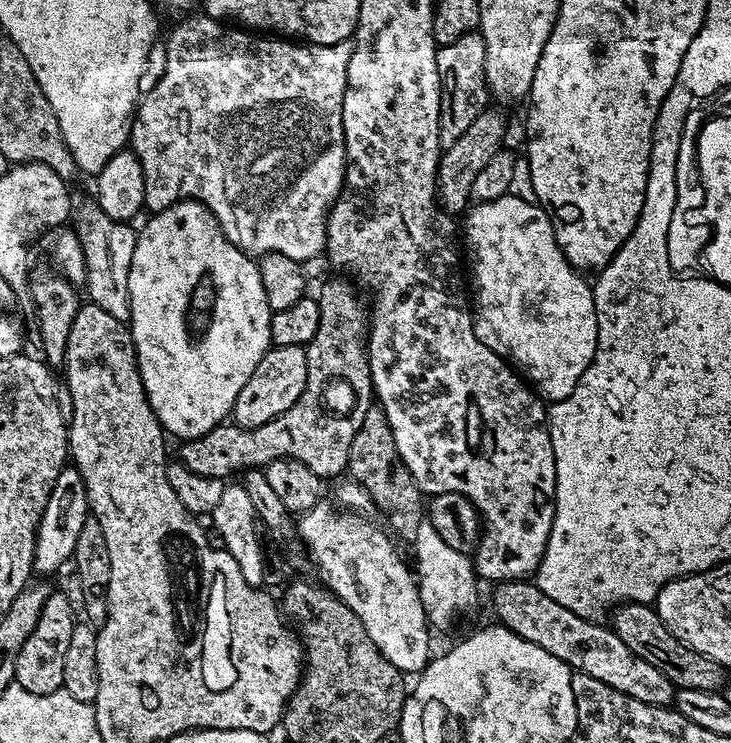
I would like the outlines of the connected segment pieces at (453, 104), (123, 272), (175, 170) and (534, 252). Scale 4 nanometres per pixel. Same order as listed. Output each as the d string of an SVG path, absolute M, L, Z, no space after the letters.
M479 31L462 34L455 42L437 47L436 61L440 75L440 129L438 138L441 149L454 146L458 137L470 127L470 122L478 118L490 104L490 93L486 82L486 42Z
M89 198L89 200L79 201L78 207L74 212L74 229L77 234L77 238L81 240L82 254L85 255L85 266L88 269L85 272L85 280L83 287L88 288L87 299L91 303L102 306L102 310L106 310L106 314L111 314L113 318L118 318L125 322L131 321L132 311L130 310L130 290L128 289L128 283L130 282L130 262L134 258L134 246L136 245L136 238L138 235L137 229L131 223L124 223L122 221L115 221L114 218L110 218L110 215L103 212L99 208L95 199Z
M203 14L189 15L177 24L180 25L169 34L164 44L165 73L159 78L158 84L142 96L132 117L130 151L141 163L142 176L145 178L144 208L149 213L161 212L183 200L199 200L216 215L216 220L220 223L227 240L253 258L277 252L286 258L307 262L314 259L319 252L321 255L328 243L326 238L328 212L346 188L342 102L346 94L346 74L350 66L352 40L346 39L337 44L309 44L293 42L288 38L265 38L263 35L229 26L219 20L211 20L209 16Z
M516 194L499 196L493 200L481 200L473 203L471 207L467 209L467 215L463 217L463 219L465 218L464 224L462 220L462 244L465 249L468 247L469 250L472 251L470 311L472 313L474 334L478 334L482 346L494 350L494 354L504 357L504 359L512 365L513 369L519 370L522 373L523 379L527 381L545 401L555 402L567 398L574 390L576 382L582 378L586 366L590 366L592 353L598 342L598 322L596 321L592 306L592 284L588 282L584 284L585 277L578 274L576 269L572 267L572 263L565 258L562 250L558 246L558 242L554 238L554 226L552 225L551 216L545 215L543 211L538 210L535 203L532 204L520 204L520 200L516 197Z

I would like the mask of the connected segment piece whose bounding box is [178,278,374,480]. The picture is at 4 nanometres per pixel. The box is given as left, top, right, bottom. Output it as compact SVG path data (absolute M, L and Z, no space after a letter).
M340 278L344 280L328 280L321 286L320 292L316 296L318 302L318 334L314 334L314 338L304 348L306 354L306 386L302 390L302 394L298 398L298 402L294 402L294 406L290 406L290 410L286 410L282 414L278 414L278 418L274 418L270 422L266 422L266 426L258 426L257 428L239 428L235 422L225 422L219 424L216 428L208 429L208 432L202 438L197 440L186 440L179 445L180 456L179 463L184 464L190 470L194 470L194 474L202 474L210 478L218 478L224 480L231 474L232 468L237 470L245 470L248 468L261 468L265 464L269 464L272 460L278 458L294 458L298 462L306 462L306 466L310 466L310 470L314 470L314 474L318 474L322 478L328 476L339 477L341 473L348 467L348 459L350 458L350 442L354 442L354 434L358 434L358 426L362 426L362 418L366 418L366 410L373 407L374 393L372 391L372 375L370 374L370 362L368 361L368 325L370 323L370 312L360 301L361 293L358 291L357 285L351 279Z

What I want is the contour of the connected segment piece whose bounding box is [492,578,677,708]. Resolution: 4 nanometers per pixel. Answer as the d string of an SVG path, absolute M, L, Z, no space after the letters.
M531 579L506 580L495 585L492 592L492 608L503 627L514 634L526 638L526 642L534 642L542 646L554 658L566 662L569 668L586 674L590 678L598 678L598 682L606 682L609 690L630 694L630 698L638 698L638 702L653 704L659 708L667 708L675 701L677 689L655 666L650 666L643 658L638 658L622 638L613 632L611 627L600 625L596 620L587 620L574 610L566 610L566 606L558 606L554 598L546 598L542 590Z

